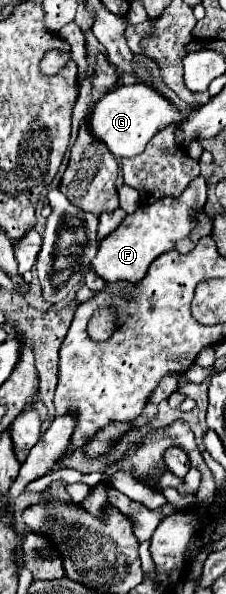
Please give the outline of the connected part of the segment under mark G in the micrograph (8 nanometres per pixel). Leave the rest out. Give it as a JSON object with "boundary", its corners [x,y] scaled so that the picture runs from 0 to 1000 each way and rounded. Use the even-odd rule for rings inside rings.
{"boundary":[[[602,140],[531,143],[496,150],[469,163],[451,163],[451,170],[407,180],[381,207],[398,210],[398,224],[416,224],[416,231],[451,237],[504,264],[602,264],[699,221],[717,221],[752,207],[805,204],[814,197],[823,190],[788,187],[779,177],[717,163],[699,153],[664,150],[655,143]]]}

